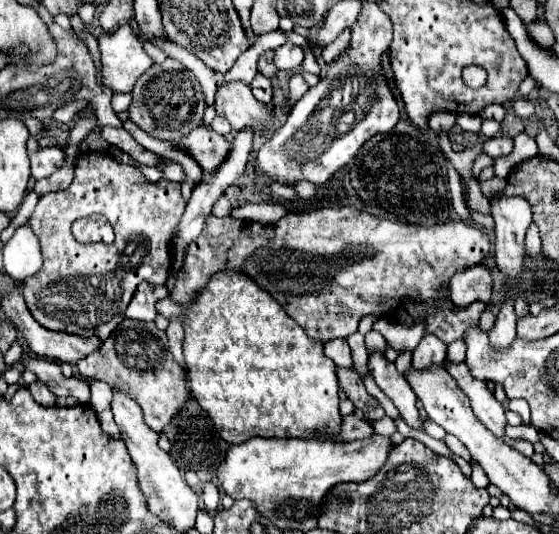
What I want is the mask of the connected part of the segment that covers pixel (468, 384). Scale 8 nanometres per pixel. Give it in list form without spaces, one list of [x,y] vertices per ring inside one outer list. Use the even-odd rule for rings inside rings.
[[[444,359],[446,371],[458,381],[460,389],[468,395],[470,405],[474,409],[474,415],[494,433],[498,439],[504,437],[504,427],[506,427],[506,417],[504,417],[504,407],[494,399],[494,395],[488,391],[486,383],[472,377],[466,363],[450,363]]]

